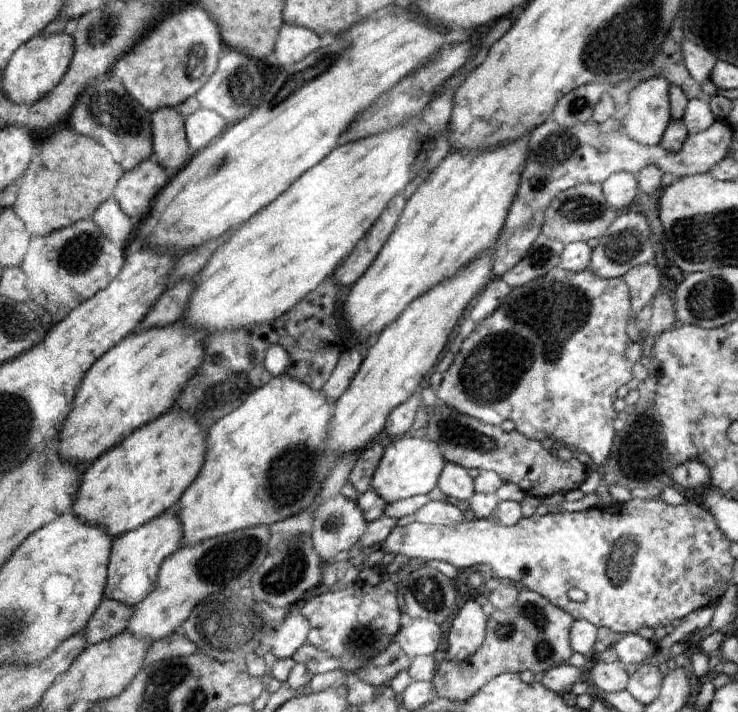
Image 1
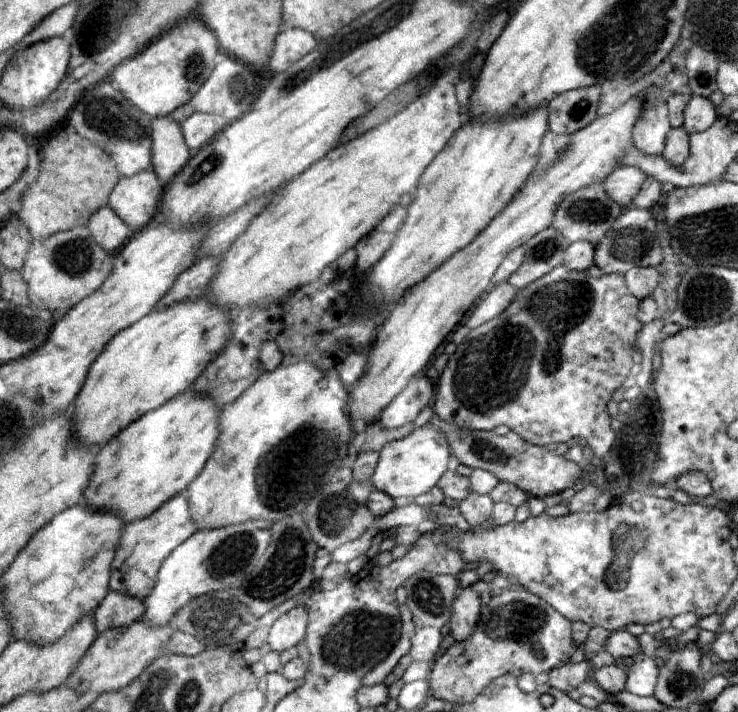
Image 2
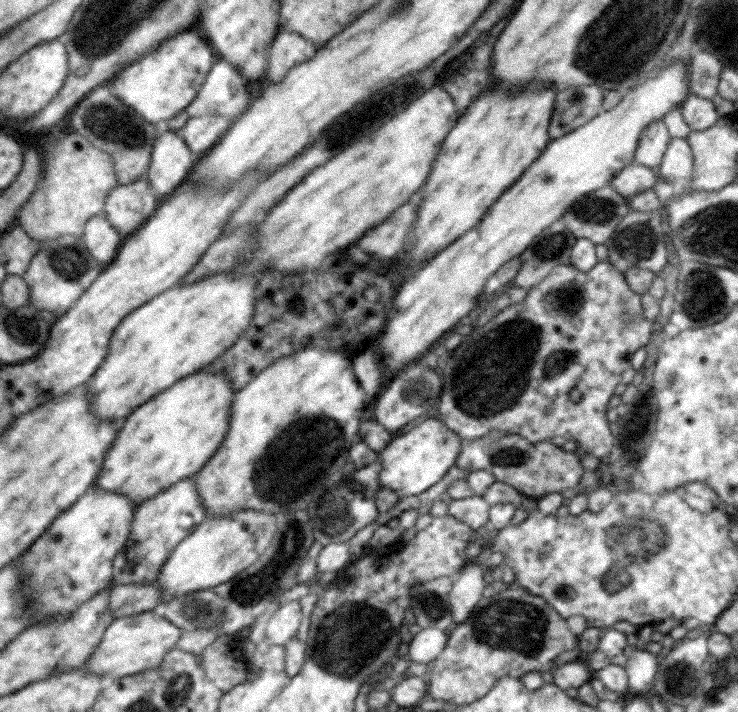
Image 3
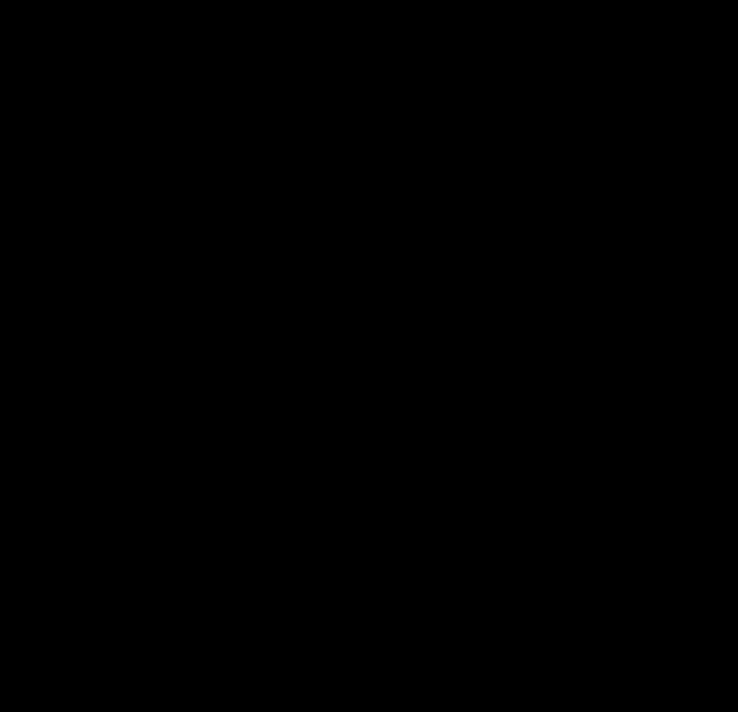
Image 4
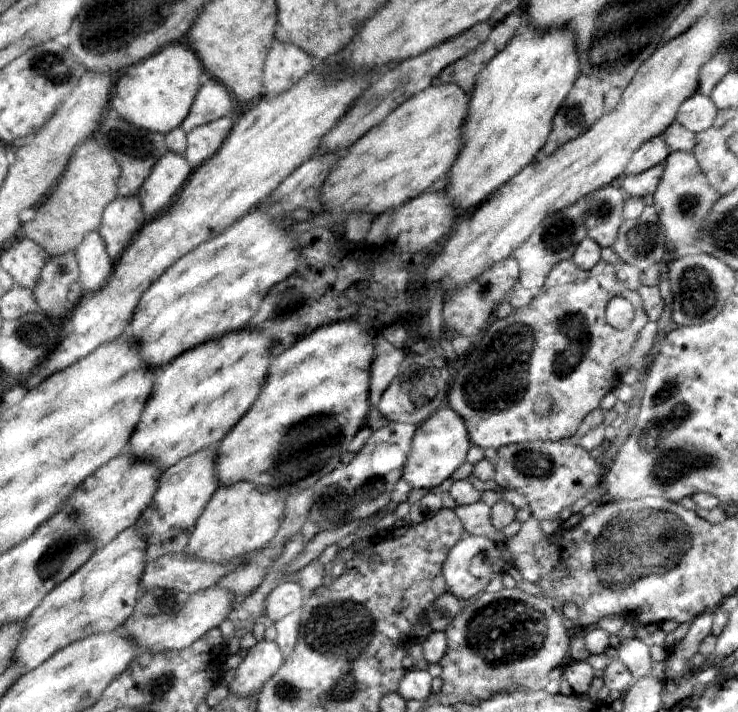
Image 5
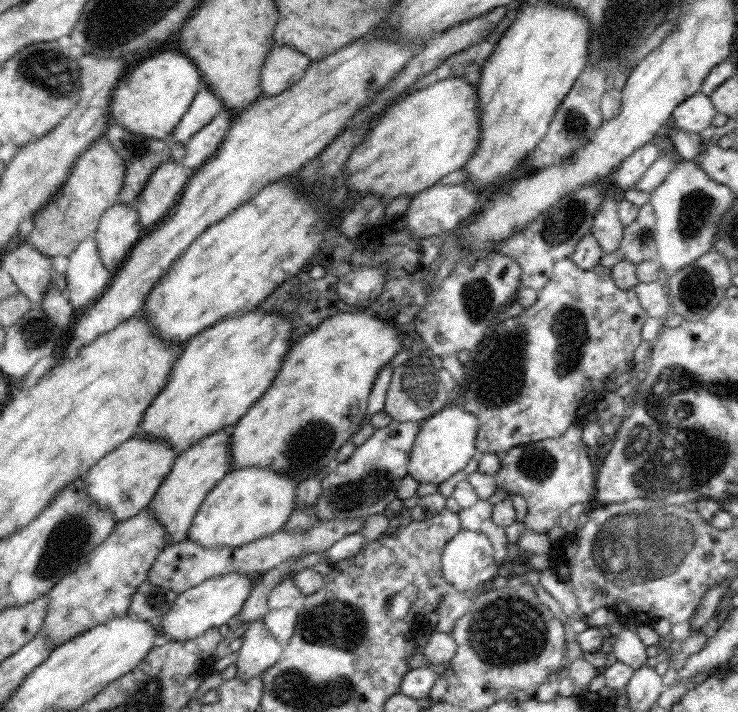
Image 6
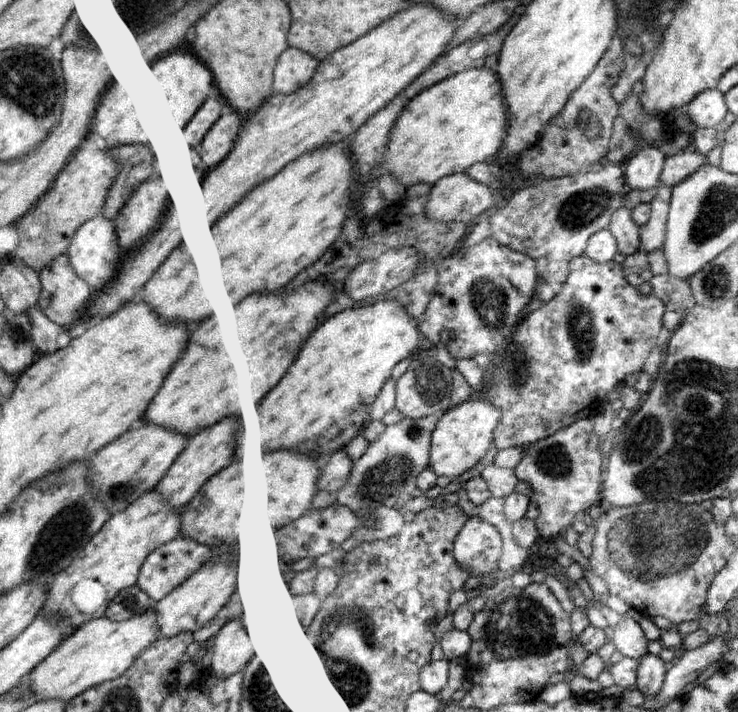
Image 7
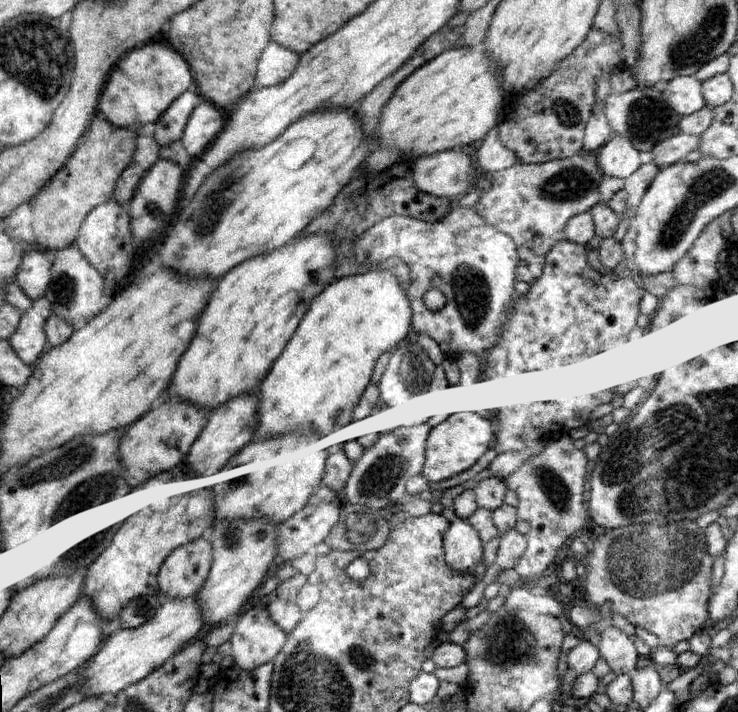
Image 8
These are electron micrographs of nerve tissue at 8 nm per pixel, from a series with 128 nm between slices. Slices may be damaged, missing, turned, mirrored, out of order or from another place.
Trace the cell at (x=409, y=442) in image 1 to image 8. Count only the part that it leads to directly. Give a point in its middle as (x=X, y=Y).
(x=453, y=446)

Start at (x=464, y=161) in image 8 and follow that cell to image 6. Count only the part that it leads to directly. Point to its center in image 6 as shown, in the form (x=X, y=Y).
(x=438, y=210)

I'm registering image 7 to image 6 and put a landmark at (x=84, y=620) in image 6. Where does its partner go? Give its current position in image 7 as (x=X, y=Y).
(x=68, y=625)

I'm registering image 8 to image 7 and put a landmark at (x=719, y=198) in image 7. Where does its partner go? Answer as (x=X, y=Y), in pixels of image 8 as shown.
(x=696, y=182)

